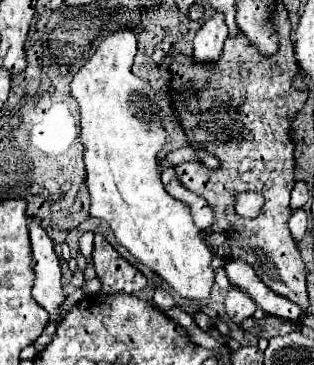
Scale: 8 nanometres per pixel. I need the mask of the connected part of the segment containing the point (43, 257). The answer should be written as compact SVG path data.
M31 219L29 235L31 235L31 253L33 253L33 273L35 273L33 297L41 307L49 311L49 317L53 321L57 307L65 299L61 289L59 259L53 251L53 243L47 231L41 227L37 219Z

